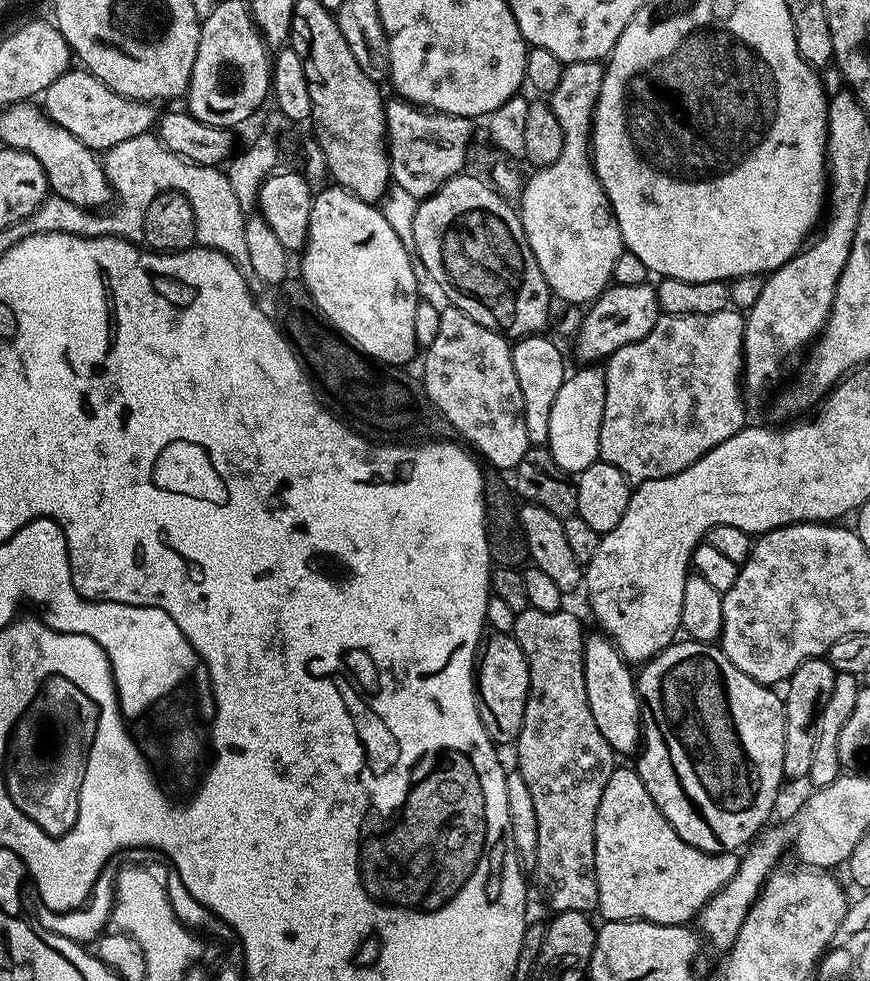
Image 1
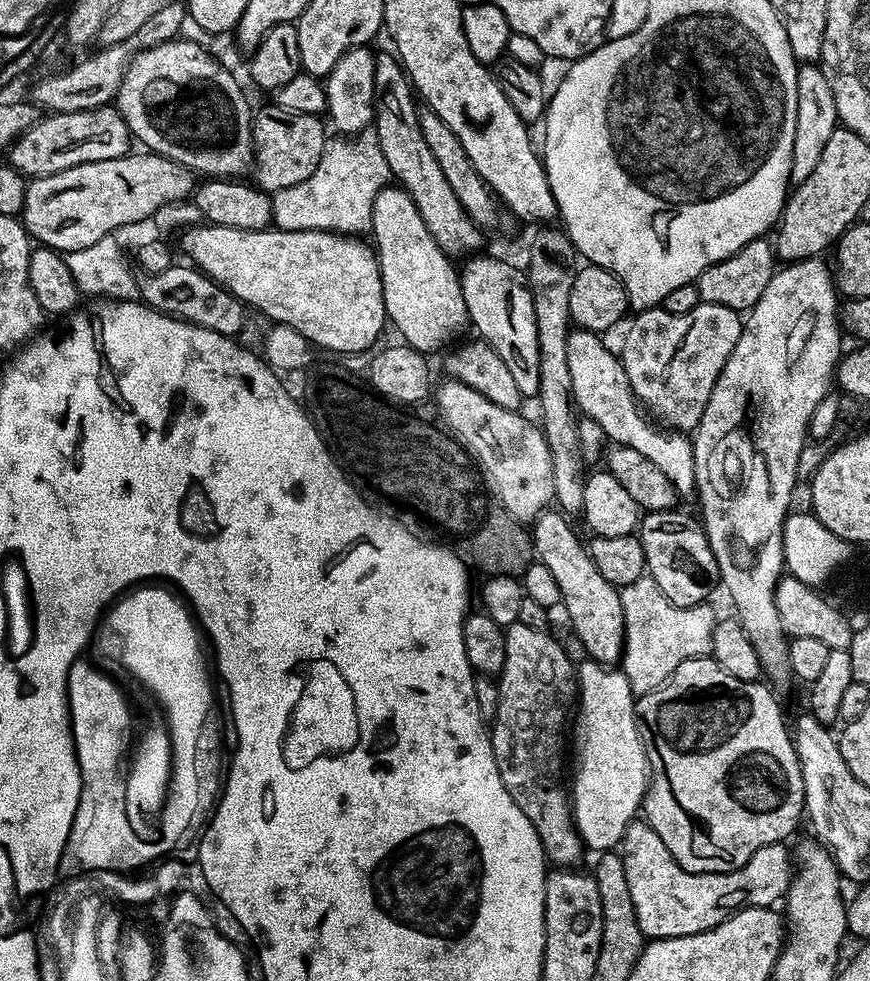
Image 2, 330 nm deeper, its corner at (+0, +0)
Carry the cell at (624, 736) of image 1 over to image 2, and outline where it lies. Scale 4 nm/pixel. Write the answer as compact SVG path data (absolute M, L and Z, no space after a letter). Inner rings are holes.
M545 510L531 525L532 546L539 563L550 569L558 581L560 604L572 619L572 628L585 648L587 659L600 664L615 665L624 655L624 615L620 589L616 588L594 566L585 541L576 537L567 515L560 510Z

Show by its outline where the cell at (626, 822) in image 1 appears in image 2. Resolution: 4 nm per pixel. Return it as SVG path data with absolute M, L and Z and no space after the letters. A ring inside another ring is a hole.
M633 822L624 835L622 855L642 934L648 940L702 934L741 908L766 908L775 900L783 901L794 875L794 856L788 846L784 842L762 846L746 866L733 872L687 872L648 823Z

